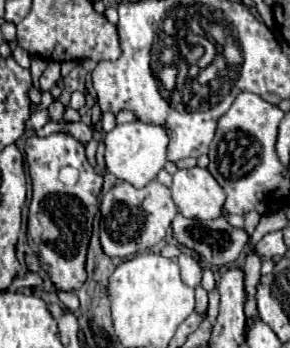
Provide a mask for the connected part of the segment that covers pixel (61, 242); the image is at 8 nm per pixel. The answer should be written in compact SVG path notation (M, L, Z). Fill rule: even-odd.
M33 135L25 143L25 159L33 181L33 201L29 213L35 213L35 219L29 219L29 245L37 253L39 261L45 263L47 273L57 289L79 289L87 279L85 253L91 237L91 223L99 211L103 177L87 163L85 145L75 141L71 135ZM65 165L79 169L79 181L75 187L65 187L57 177L59 169Z

